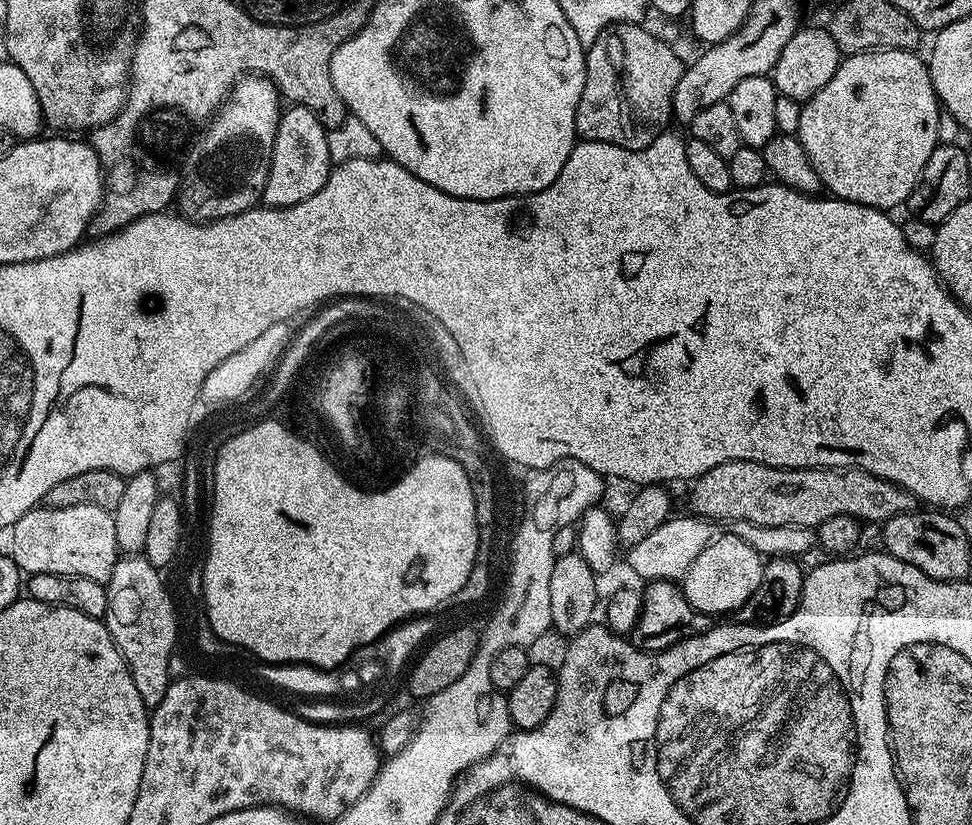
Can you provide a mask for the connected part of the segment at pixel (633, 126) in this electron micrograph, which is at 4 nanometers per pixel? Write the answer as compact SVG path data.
M640 22L634 24L612 24L606 30L602 30L602 34L598 34L598 38L586 49L584 58L586 82L582 86L582 98L576 107L576 135L580 140L597 140L598 142L606 142L614 146L622 146L631 152L637 152L653 144L669 127L668 119L671 121L674 116L672 110L672 95L676 92L676 87L682 78L686 64L685 61L680 61L679 54L676 53L666 41L659 40L652 32L647 32L647 30L643 28L644 26L645 25Z

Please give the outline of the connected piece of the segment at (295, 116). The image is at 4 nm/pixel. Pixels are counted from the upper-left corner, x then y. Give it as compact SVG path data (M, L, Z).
M285 107L274 138L274 150L264 183L263 203L269 208L289 208L298 202L306 202L310 194L318 194L318 190L322 190L333 167L324 123L309 108Z

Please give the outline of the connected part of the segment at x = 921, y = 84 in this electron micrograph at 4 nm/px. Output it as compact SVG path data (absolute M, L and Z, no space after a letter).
M878 48L874 52L844 56L834 78L803 105L798 135L814 170L820 175L821 185L829 188L833 197L893 210L899 204L901 207L914 190L926 162L930 162L930 154L936 149L942 115L927 63L916 55L915 51L902 48Z

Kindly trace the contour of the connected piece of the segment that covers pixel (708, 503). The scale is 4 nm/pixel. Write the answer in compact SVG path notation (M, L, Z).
M753 460L722 462L714 470L706 470L697 480L691 481L692 508L695 515L709 521L745 520L748 526L806 526L815 530L826 518L838 514L853 516L861 522L883 522L900 512L911 512L918 501L912 493L889 480L878 478L861 468L775 468Z

